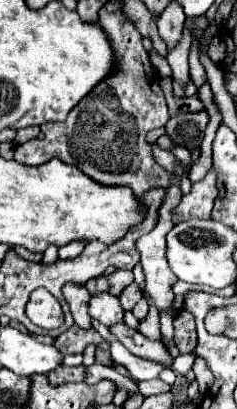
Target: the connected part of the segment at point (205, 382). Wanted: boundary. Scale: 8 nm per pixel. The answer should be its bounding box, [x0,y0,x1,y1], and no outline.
[193,356,213,392]

